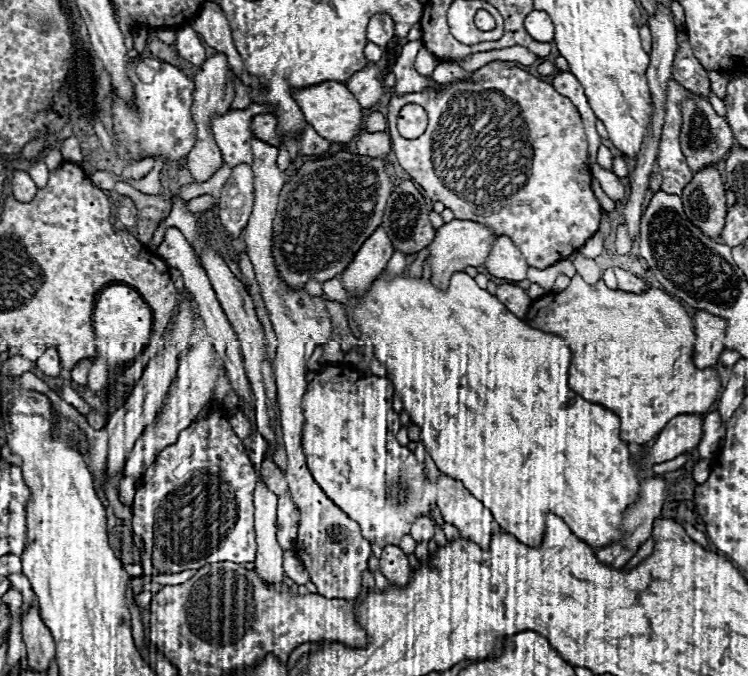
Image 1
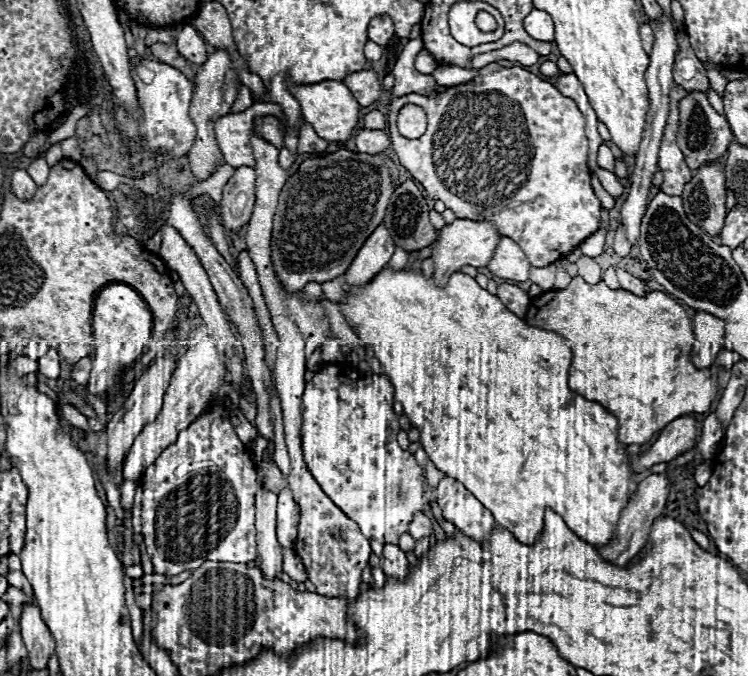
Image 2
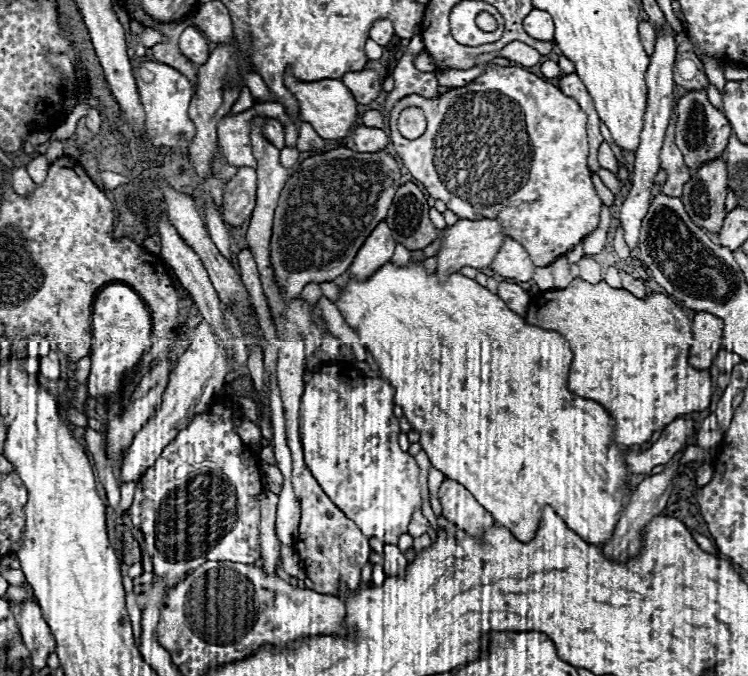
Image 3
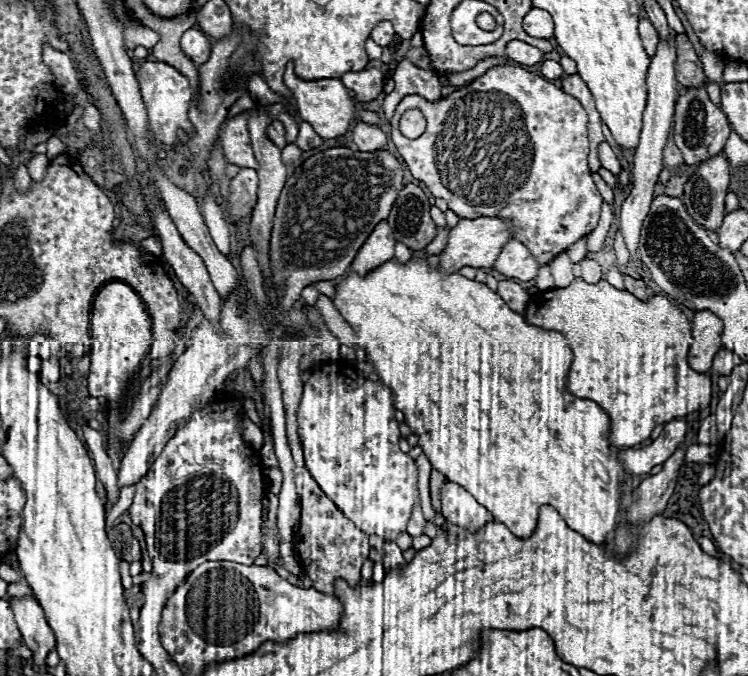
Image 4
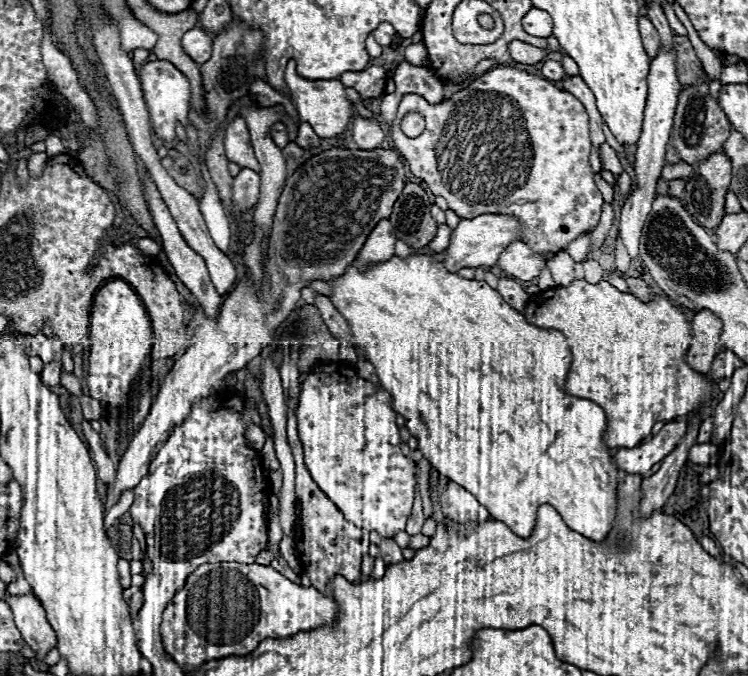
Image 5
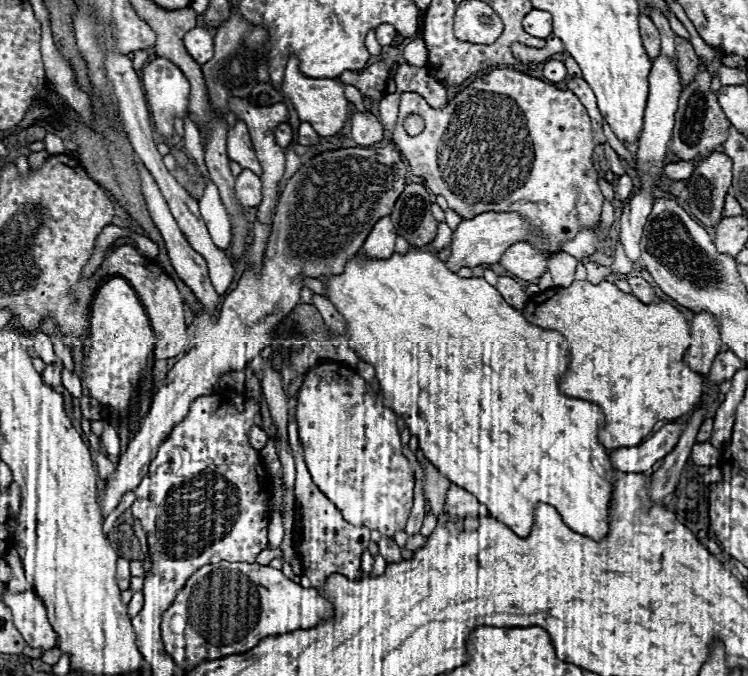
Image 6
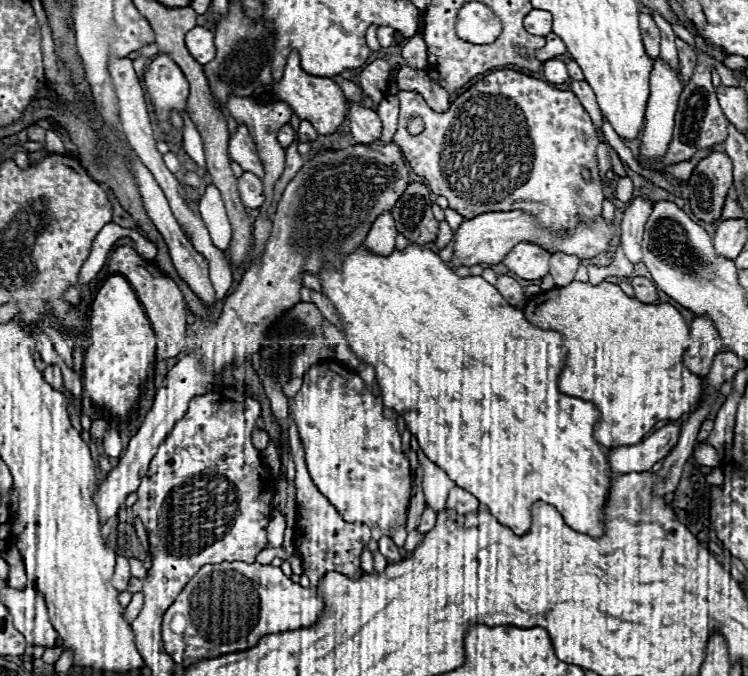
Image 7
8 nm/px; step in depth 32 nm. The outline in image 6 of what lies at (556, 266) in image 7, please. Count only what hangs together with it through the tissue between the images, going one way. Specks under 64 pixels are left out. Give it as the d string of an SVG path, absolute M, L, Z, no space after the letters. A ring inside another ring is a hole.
M556 252L548 258L548 270L554 278L556 286L570 286L574 280L574 270L576 270L576 260L570 254Z

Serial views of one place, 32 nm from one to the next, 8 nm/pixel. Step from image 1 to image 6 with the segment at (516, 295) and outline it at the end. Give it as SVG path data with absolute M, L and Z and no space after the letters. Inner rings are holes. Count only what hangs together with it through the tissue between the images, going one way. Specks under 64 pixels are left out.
M500 276L500 278L498 278L498 284L496 284L496 290L504 296L504 300L506 300L512 308L524 310L528 296L526 296L526 292L522 290L522 286L520 286L514 278Z

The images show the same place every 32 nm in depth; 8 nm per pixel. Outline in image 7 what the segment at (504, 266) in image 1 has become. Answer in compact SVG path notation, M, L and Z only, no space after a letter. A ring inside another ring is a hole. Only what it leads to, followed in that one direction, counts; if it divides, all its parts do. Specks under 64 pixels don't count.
M530 242L516 244L502 260L502 264L524 280L538 280L548 274L548 262L552 252L538 248Z

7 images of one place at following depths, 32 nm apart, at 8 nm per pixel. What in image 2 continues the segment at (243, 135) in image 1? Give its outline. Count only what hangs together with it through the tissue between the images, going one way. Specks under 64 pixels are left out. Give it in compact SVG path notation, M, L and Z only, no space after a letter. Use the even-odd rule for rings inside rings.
M272 102L266 104L252 104L244 112L230 112L224 118L214 122L214 134L218 146L222 150L224 162L230 166L254 166L252 150L250 150L250 136L252 136L252 120L254 116L272 114L276 108Z

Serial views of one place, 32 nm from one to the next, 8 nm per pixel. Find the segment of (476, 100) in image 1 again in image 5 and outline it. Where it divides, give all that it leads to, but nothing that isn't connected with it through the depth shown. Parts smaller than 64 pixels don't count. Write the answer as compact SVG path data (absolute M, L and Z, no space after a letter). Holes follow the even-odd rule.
M492 68L436 106L418 94L406 94L392 122L392 140L408 162L410 172L424 180L434 196L446 198L448 206L460 218L476 218L476 214L516 214L522 226L522 242L544 260L550 260L568 242L574 242L598 224L604 200L594 184L594 172L588 162L588 114L578 98L544 78L518 68ZM408 110L418 110L426 118L426 130L418 138L408 138L400 130L400 120Z

